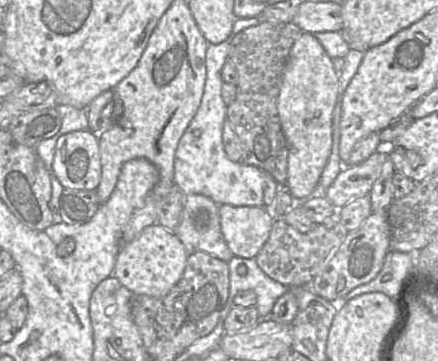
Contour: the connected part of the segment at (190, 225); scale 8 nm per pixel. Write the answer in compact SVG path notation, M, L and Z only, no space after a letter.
M205 195L186 196L175 234L188 254L204 251L226 262L233 256L221 231L219 205Z

